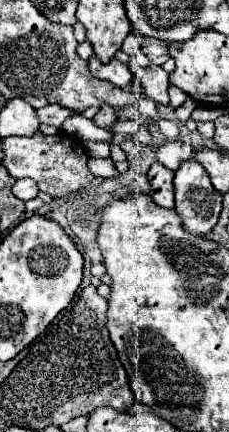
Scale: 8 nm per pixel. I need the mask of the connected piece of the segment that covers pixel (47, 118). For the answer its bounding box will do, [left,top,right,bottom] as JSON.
[38,104,76,126]

